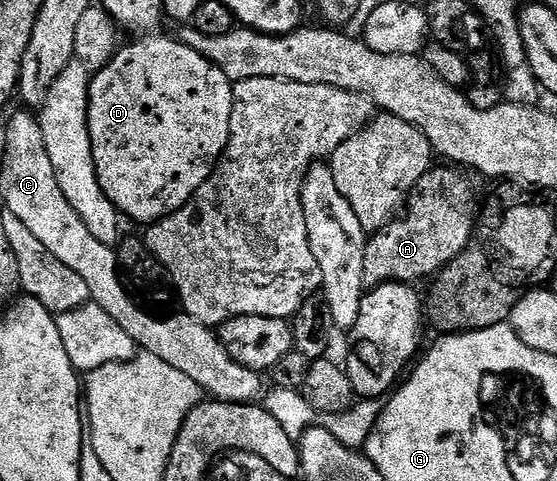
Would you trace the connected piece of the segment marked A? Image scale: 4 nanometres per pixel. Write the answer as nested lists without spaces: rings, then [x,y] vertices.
[[[438,165],[431,166],[424,177],[420,177],[417,187],[410,190],[410,194],[404,204],[404,212],[406,216],[395,218],[393,221],[381,227],[379,231],[373,232],[366,240],[366,252],[364,253],[364,284],[367,288],[379,287],[381,283],[409,283],[411,285],[417,284],[417,279],[429,280],[431,277],[438,274],[443,267],[446,267],[451,261],[456,258],[461,251],[466,250],[470,245],[470,238],[474,235],[474,225],[476,222],[476,207],[474,211],[474,187],[465,179],[461,170],[455,169],[450,165],[442,165],[446,167],[438,167]]]

